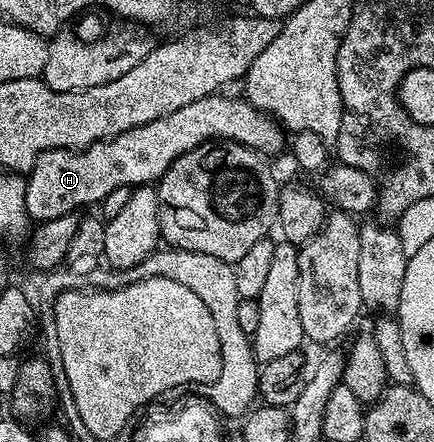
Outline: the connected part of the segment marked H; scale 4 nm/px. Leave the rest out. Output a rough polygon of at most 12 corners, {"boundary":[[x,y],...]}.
{"boundary":[[225,95],[52,149],[25,182],[30,222],[156,183],[187,151],[287,145],[270,114]]}

